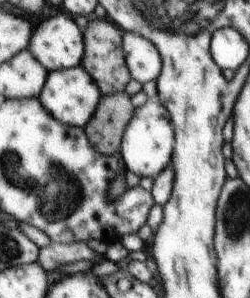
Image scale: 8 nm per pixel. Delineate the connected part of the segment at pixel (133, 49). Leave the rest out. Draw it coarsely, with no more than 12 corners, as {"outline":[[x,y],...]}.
{"outline":[[123,33],[131,78],[143,85],[159,77],[162,59],[140,33]]}

